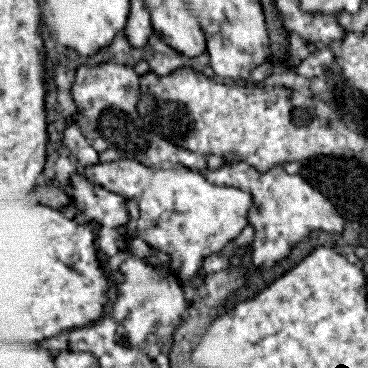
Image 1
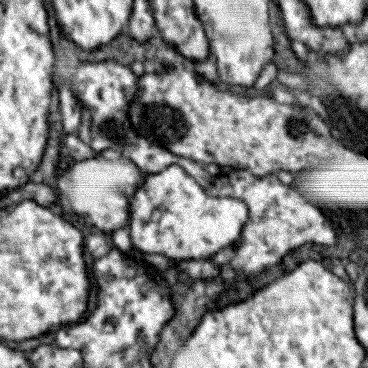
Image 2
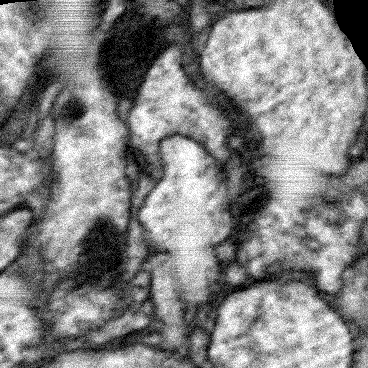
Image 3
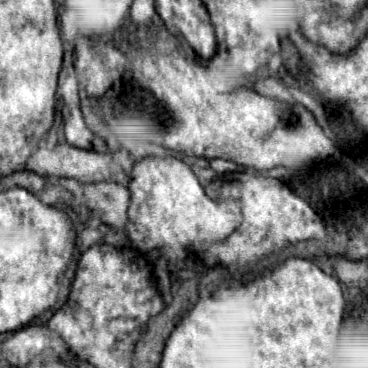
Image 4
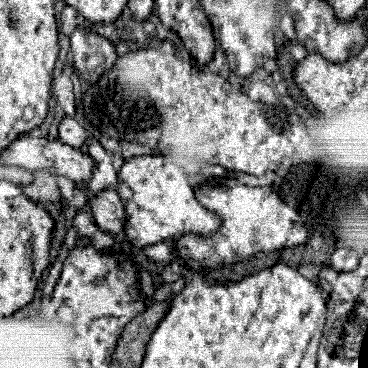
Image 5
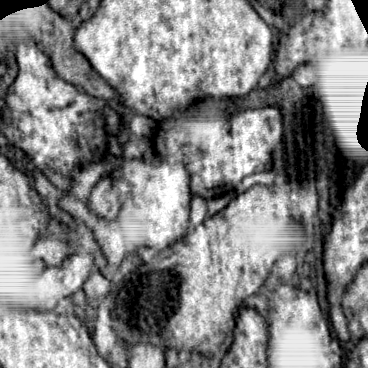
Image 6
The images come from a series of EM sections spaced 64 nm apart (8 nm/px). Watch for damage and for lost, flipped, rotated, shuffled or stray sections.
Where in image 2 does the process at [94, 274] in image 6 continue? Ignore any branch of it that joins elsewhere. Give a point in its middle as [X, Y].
[71, 111]

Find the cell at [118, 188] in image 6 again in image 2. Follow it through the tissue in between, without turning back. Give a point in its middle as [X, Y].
[107, 210]

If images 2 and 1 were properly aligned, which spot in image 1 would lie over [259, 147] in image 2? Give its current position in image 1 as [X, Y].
[262, 136]

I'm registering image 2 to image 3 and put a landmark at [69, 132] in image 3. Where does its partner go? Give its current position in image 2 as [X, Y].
[273, 115]

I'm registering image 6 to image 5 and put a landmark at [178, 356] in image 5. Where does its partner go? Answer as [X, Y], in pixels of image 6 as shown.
[117, 44]

